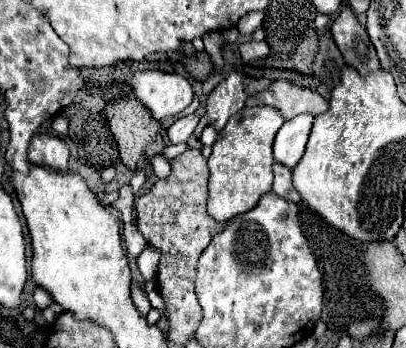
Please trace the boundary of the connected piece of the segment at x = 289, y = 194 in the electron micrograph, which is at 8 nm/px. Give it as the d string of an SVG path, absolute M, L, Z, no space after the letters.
M274 164L274 186L272 192L278 194L280 198L288 200L288 202L300 202L300 194L298 190L292 186L292 170L282 166L282 164Z

